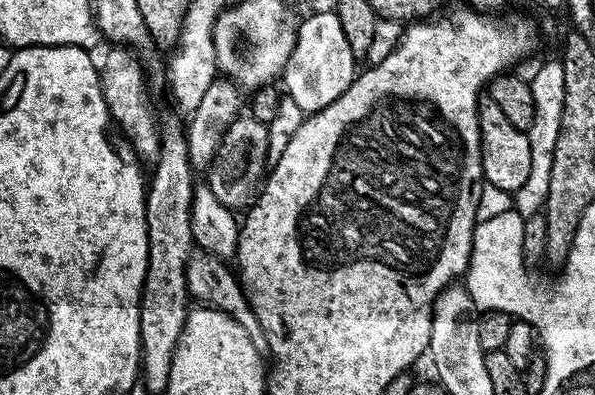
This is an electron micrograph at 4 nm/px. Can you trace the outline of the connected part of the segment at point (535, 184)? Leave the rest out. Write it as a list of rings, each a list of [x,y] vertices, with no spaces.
[[[561,61],[546,62],[534,78],[529,79],[532,100],[536,100],[536,114],[532,116],[532,128],[528,131],[532,148],[532,168],[528,180],[512,195],[512,208],[524,220],[531,218],[545,207],[548,200],[548,179],[552,176],[552,152],[556,152],[556,136],[560,136],[560,116],[564,116],[564,68]]]

